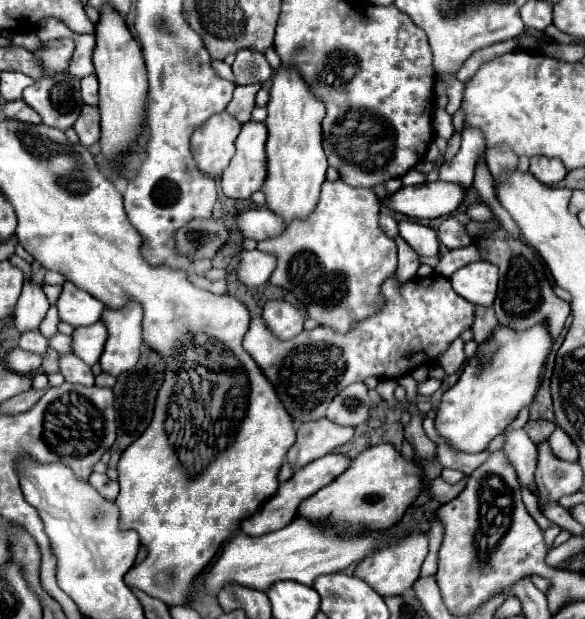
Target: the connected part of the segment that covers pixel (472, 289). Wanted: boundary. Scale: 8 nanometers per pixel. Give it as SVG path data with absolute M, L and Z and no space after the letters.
M485 260L471 262L451 276L453 290L465 300L481 306L493 304L497 296L497 280L499 280L497 266Z

